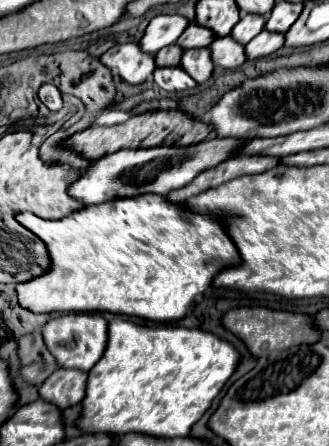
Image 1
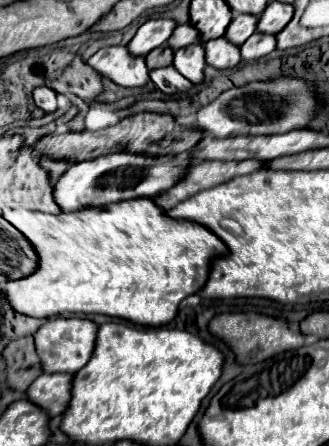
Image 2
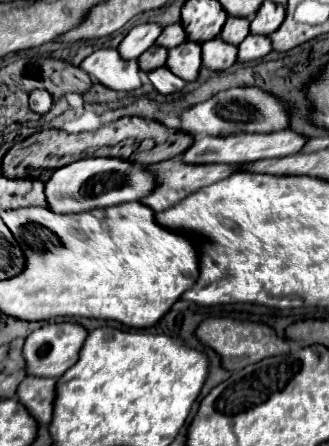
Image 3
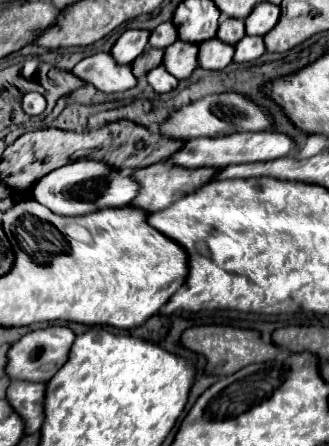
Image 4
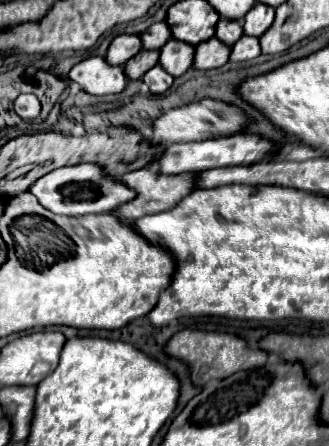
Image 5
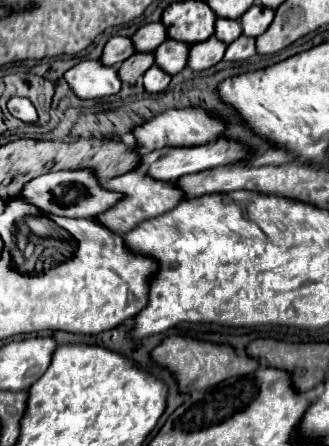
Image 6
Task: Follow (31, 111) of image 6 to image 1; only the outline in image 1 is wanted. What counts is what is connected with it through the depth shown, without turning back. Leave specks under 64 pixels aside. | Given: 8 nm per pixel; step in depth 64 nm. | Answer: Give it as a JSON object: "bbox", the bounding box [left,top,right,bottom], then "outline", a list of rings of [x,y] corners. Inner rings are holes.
{"bbox":[38,84,62,112],"outline":[[[44,84],[40,90],[38,90],[38,96],[40,100],[44,102],[44,106],[52,112],[58,112],[62,108],[62,92],[54,86],[54,84]]]}

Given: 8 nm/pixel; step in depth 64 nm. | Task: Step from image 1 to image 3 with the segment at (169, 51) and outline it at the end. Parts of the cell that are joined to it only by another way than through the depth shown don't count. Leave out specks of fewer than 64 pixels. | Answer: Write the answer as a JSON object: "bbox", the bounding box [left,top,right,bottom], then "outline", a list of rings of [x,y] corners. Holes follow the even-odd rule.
{"bbox":[138,46,168,72],"outline":[[[152,46],[148,48],[148,52],[144,52],[138,62],[140,62],[140,68],[144,68],[144,72],[150,72],[150,70],[156,70],[160,66],[164,66],[168,60],[168,50],[166,48],[160,48],[160,46]]]}

